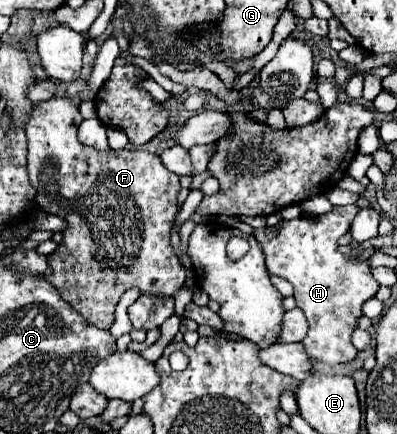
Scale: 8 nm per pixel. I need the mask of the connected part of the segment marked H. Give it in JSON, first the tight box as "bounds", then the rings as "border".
{"bounds":[254,205,380,365],"border":[[[356,205],[334,207],[334,211],[324,217],[280,221],[274,229],[264,227],[254,231],[254,237],[266,255],[266,269],[294,287],[296,307],[300,307],[308,319],[308,335],[302,339],[306,355],[328,365],[350,363],[356,357],[358,351],[352,345],[350,335],[358,327],[362,305],[372,299],[380,287],[370,269],[374,251],[360,251],[362,259],[350,259],[338,251],[338,239],[348,231],[358,211]]]}

